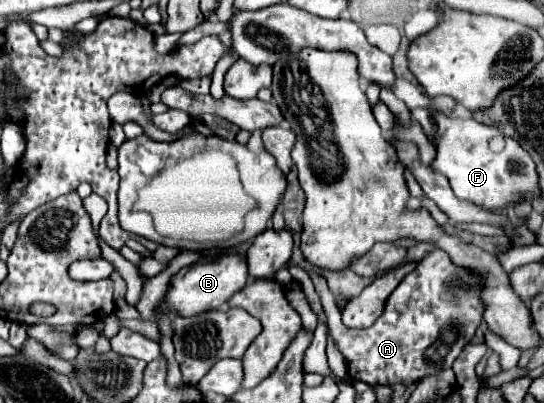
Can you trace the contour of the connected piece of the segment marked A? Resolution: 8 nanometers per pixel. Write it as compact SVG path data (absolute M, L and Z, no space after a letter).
M429 252L391 292L377 322L365 330L353 330L341 322L337 300L327 288L325 276L317 272L309 272L309 276L319 294L323 312L327 312L329 334L349 366L349 378L363 380L371 386L415 384L425 376L451 368L483 324L483 276L475 270L455 266L445 252Z

